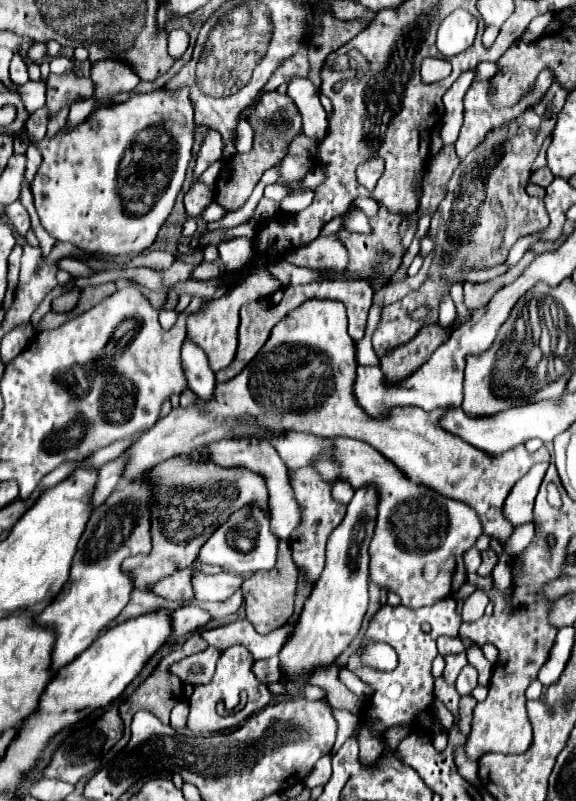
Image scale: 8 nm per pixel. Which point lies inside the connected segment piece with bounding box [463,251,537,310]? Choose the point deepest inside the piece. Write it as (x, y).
(476, 295)

